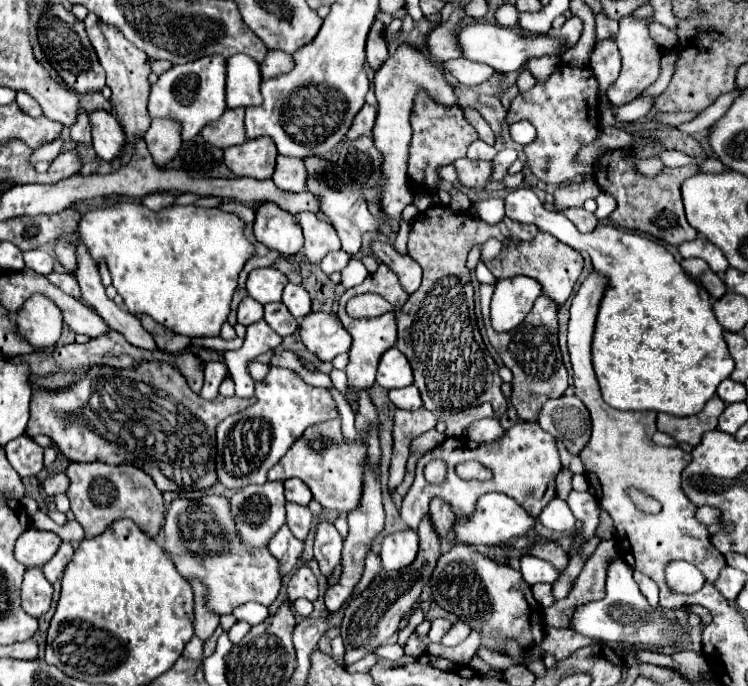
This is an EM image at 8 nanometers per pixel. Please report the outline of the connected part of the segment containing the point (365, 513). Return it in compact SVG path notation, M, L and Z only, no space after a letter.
M366 462L366 472L364 472L364 492L362 492L362 502L360 502L360 508L350 512L348 514L348 526L350 526L350 534L348 538L344 540L344 550L342 550L342 574L340 574L340 580L336 584L332 584L326 594L324 594L324 602L326 602L326 608L330 612L338 610L352 594L354 586L360 582L362 574L364 574L364 560L366 560L366 554L368 550L372 548L372 542L374 538L382 532L384 528L384 508L382 508L382 494L380 494L380 482L376 480L372 468L370 468L370 462Z

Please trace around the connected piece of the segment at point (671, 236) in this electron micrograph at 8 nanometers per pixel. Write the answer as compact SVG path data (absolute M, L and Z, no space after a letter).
M610 150L602 158L596 160L594 164L594 180L598 186L612 194L618 200L616 210L610 214L610 220L626 230L640 230L646 232L658 240L664 240L666 244L680 246L682 242L696 240L698 232L686 222L684 216L684 206L682 206L682 196L680 196L680 186L686 178L698 174L696 166L688 168L664 168L658 176L648 178L636 172L632 156L624 154L622 150Z

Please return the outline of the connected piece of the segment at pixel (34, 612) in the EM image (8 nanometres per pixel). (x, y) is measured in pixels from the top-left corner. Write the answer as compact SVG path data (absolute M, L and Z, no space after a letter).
M28 568L22 582L22 608L30 616L38 618L50 610L52 584L44 578L40 568Z

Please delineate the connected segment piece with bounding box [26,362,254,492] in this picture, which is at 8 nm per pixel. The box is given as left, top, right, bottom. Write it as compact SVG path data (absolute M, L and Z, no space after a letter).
M142 362L132 370L116 370L116 368L92 368L78 384L58 390L44 392L34 388L32 406L30 406L30 422L28 436L46 434L50 436L62 450L62 454L74 462L106 462L106 464L132 464L144 470L162 492L192 492L192 490L208 490L216 480L216 434L214 428L220 420L228 418L244 410L252 404L254 398L242 400L238 396L208 402L194 394L184 376L164 362Z

